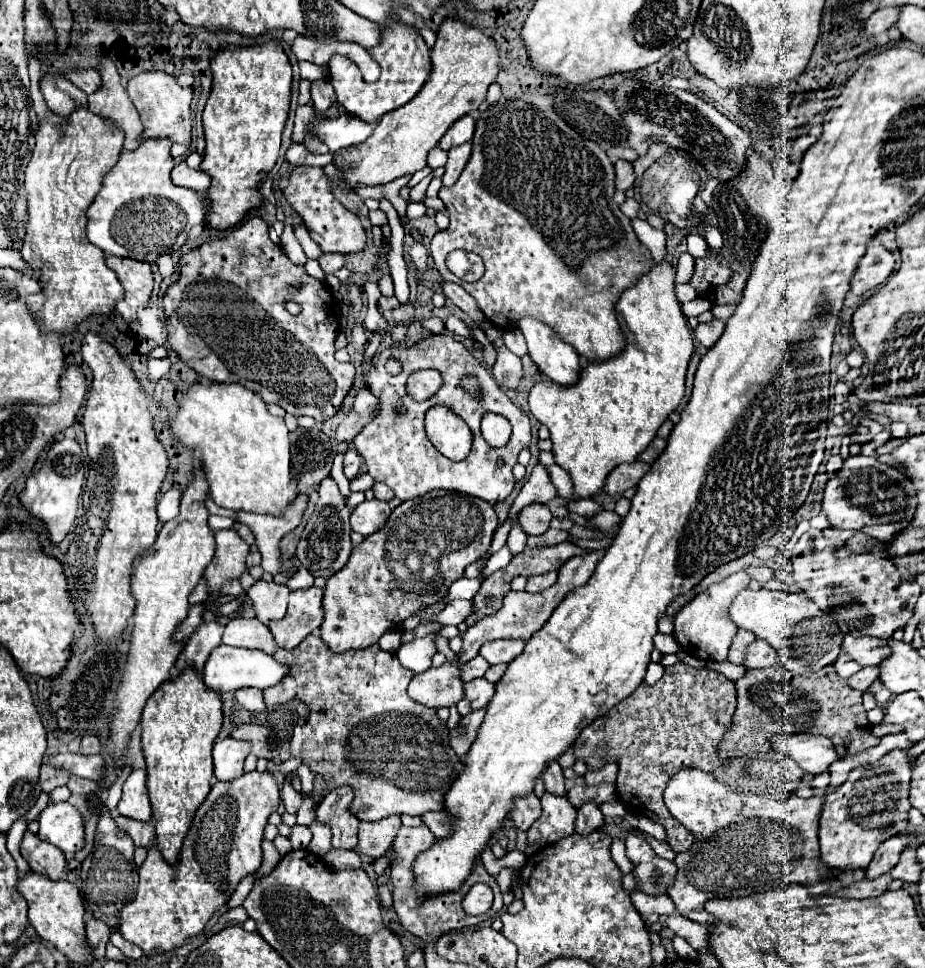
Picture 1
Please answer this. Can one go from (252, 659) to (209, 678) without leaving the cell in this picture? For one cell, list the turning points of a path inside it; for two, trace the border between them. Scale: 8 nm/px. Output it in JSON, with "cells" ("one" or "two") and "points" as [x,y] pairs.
{"cells":"one","points":[[220,678]]}

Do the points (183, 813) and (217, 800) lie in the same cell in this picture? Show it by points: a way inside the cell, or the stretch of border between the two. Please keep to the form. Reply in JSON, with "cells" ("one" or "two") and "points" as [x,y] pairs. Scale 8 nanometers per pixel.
{"cells":"two","points":[[180,853],[183,842],[189,833],[190,825],[193,823],[195,812],[209,795],[212,779],[214,779]]}

